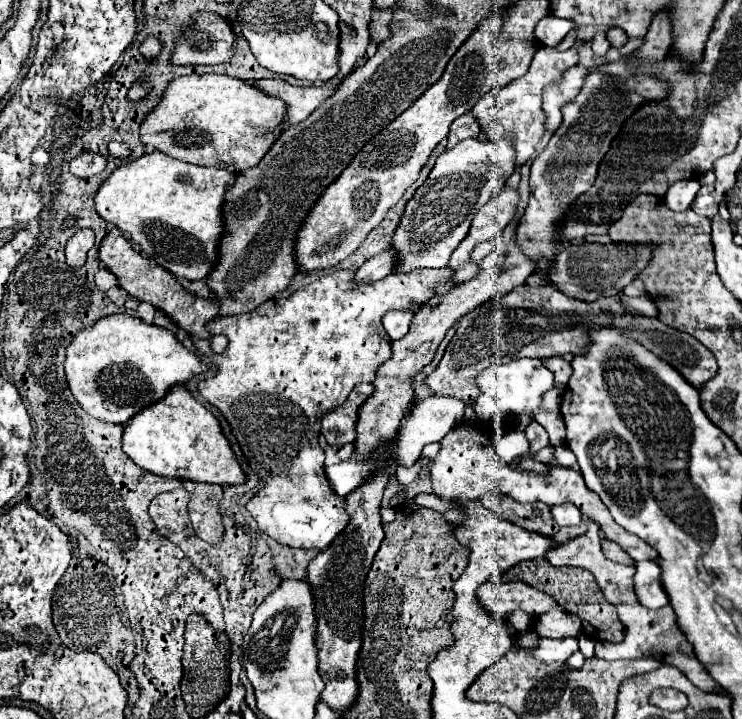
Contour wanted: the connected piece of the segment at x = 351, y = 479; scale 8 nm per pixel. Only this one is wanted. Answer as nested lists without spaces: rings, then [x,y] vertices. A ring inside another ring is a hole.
[[[373,456],[369,460],[347,460],[347,462],[327,466],[325,472],[331,482],[331,488],[339,496],[353,492],[355,488],[359,488],[359,484],[363,484],[365,478],[369,478],[373,474],[373,470],[379,466],[381,458],[383,456]]]

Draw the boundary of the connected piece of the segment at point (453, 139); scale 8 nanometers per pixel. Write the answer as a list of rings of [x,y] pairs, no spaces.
[[[467,112],[467,114],[459,116],[459,118],[451,124],[447,150],[451,150],[459,140],[465,140],[465,138],[477,138],[477,136],[479,136],[479,126],[477,126],[477,122],[473,120],[473,116]]]

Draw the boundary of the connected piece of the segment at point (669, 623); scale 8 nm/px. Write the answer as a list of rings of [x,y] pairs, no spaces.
[[[587,524],[587,532],[583,536],[577,536],[557,548],[547,550],[545,558],[549,564],[553,566],[577,566],[583,570],[589,570],[597,584],[603,590],[603,596],[609,604],[613,604],[617,608],[619,620],[625,624],[627,634],[625,640],[619,644],[613,642],[597,642],[595,644],[595,656],[603,658],[603,660],[633,660],[633,658],[655,658],[663,664],[673,664],[675,668],[679,668],[699,690],[705,692],[725,692],[713,678],[709,672],[705,672],[707,668],[697,660],[693,646],[685,640],[685,634],[681,632],[679,624],[677,624],[677,616],[673,612],[673,608],[661,606],[657,610],[649,610],[643,604],[639,604],[637,594],[635,594],[635,586],[633,586],[633,576],[635,576],[635,568],[633,566],[625,566],[625,564],[617,564],[605,558],[603,550],[601,550],[601,538],[599,538],[599,528],[597,524]]]

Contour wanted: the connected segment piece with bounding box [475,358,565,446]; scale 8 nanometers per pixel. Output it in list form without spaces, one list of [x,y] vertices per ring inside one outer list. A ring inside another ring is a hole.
[[[517,358],[511,360],[509,364],[499,364],[499,366],[489,366],[481,376],[477,376],[477,384],[481,388],[481,396],[475,400],[475,412],[479,420],[503,420],[509,414],[523,414],[523,412],[533,412],[535,420],[545,426],[549,432],[551,444],[561,446],[565,442],[565,424],[561,420],[561,414],[557,412],[545,412],[541,410],[541,396],[555,384],[555,374],[545,368],[543,360],[533,360],[533,358]]]

